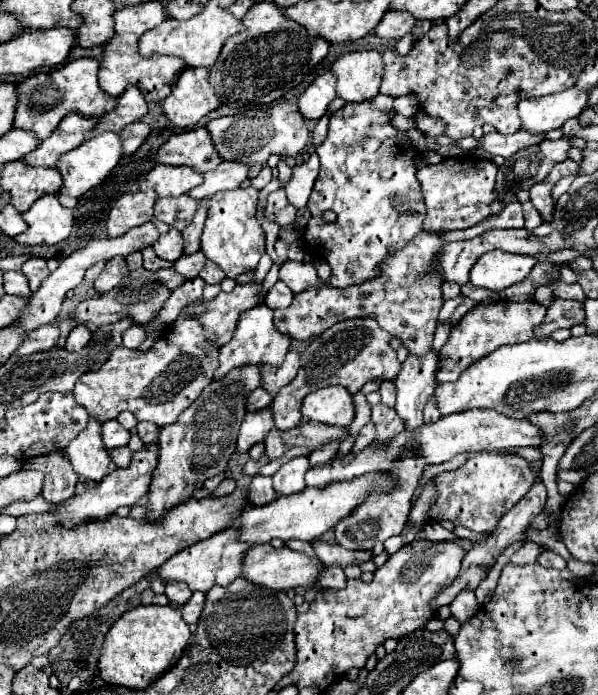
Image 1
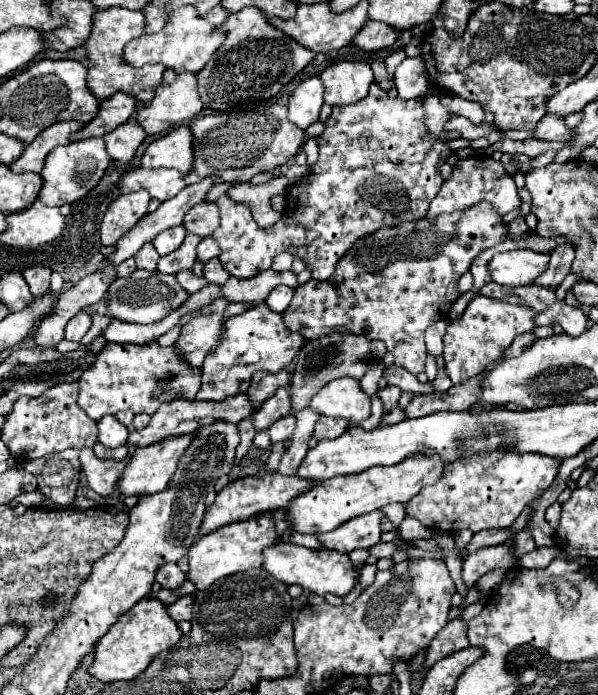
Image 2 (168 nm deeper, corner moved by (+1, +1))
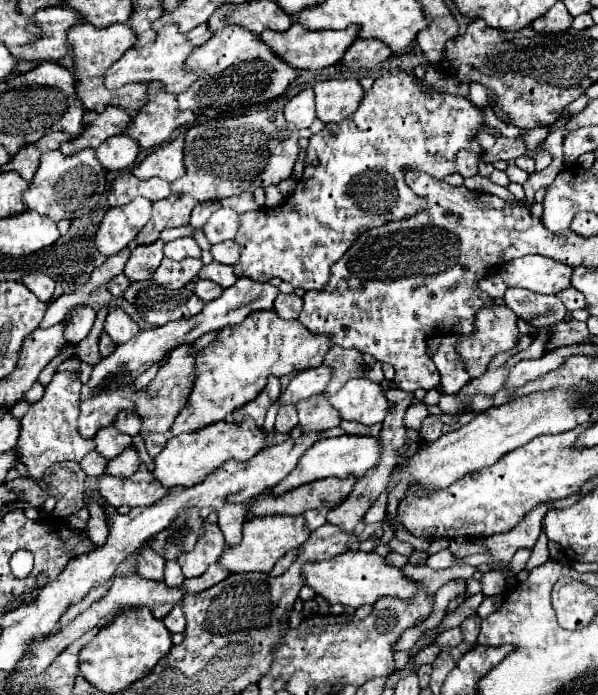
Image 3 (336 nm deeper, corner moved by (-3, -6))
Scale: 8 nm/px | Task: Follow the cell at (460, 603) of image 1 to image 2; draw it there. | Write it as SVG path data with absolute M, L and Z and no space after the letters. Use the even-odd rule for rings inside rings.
M495 545L495 547L481 547L475 553L471 553L463 563L463 581L467 587L473 587L475 581L493 569L513 569L515 559L507 545Z

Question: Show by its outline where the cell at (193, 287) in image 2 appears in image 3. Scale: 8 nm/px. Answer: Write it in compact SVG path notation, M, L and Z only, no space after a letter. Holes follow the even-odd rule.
M197 278L195 280L195 288L193 288L193 294L199 296L203 302L209 302L209 300L215 300L219 294L223 292L223 288L215 282L209 282L209 280L201 280Z

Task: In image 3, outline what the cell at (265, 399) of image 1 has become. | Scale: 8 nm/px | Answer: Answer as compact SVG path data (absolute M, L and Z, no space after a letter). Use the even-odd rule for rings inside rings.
M129 446L125 452L121 452L117 458L113 458L109 462L109 466L107 466L105 472L107 474L113 474L113 476L127 478L127 476L133 476L139 470L141 464L143 464L143 460L139 458L137 448L135 446Z

